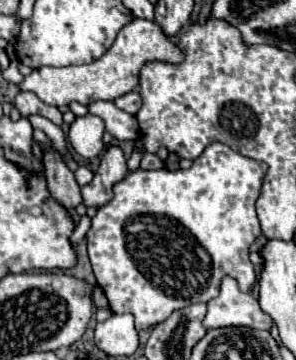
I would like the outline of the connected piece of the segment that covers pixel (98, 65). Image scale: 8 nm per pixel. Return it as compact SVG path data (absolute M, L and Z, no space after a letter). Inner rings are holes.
M133 19L125 25L111 49L97 61L89 65L71 65L71 67L39 67L31 75L27 75L19 89L33 91L41 101L61 107L71 101L79 101L87 105L95 99L113 101L129 91L135 91L139 85L139 71L147 61L165 61L171 65L183 63L183 49L175 43L175 39L167 37L163 29L155 21L149 19Z

